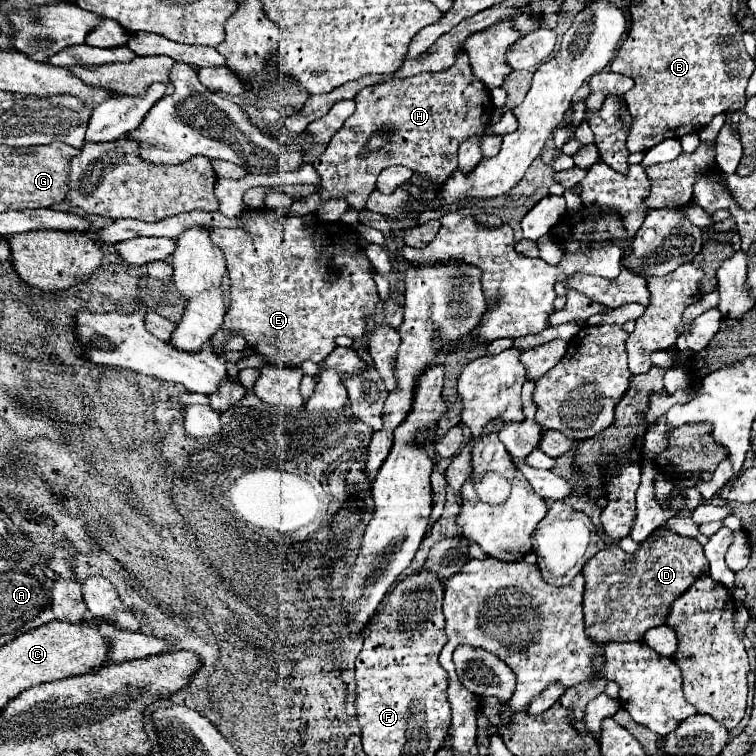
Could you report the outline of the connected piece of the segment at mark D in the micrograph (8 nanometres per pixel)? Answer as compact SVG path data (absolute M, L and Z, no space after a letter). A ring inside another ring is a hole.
M663 527L633 553L625 553L615 543L607 545L583 567L587 579L583 613L589 637L597 643L641 641L649 629L667 621L671 603L707 569L707 557L697 539L683 537Z

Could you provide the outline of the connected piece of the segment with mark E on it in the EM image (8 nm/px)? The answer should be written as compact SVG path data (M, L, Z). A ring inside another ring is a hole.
M263 209L251 211L249 217L243 219L245 227L211 231L213 243L227 257L231 279L231 305L223 327L233 333L241 333L247 339L247 345L255 353L263 355L271 365L299 367L307 359L321 363L337 347L335 337L347 335L351 339L361 339L365 335L367 321L381 301L365 249L347 243L341 227L329 227L321 221L315 223L317 225L305 227L303 217L277 219L269 209ZM327 271L341 271L341 277L327 283L323 277Z

